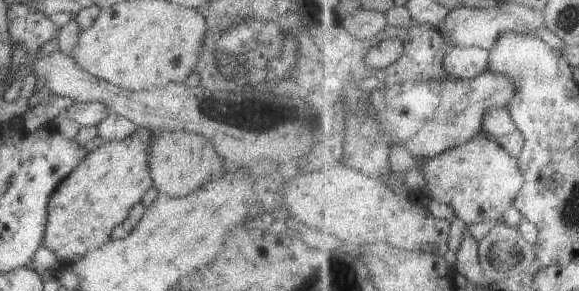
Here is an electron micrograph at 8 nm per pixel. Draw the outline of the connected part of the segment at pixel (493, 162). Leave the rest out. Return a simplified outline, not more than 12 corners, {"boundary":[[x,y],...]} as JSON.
{"boundary":[[481,134],[424,166],[424,192],[474,225],[504,222],[524,185]]}

